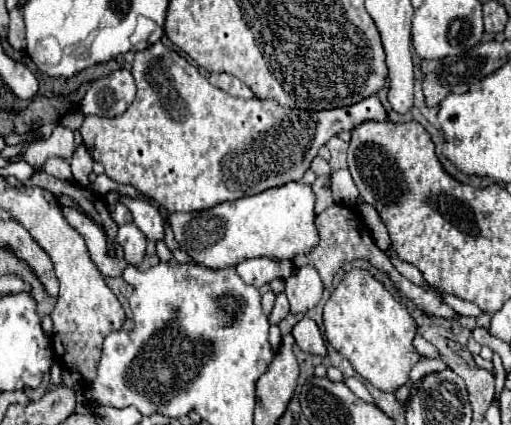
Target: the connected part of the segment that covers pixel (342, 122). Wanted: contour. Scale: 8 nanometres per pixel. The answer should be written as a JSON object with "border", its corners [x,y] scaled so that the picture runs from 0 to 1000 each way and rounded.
{"border":[[[315,96],[292,106],[292,115],[284,120],[268,120],[264,125],[264,144],[260,144],[260,181],[268,191],[268,228],[264,238],[252,247],[252,256],[233,271],[233,275],[190,275],[190,271],[170,271],[162,294],[159,294],[159,318],[162,318],[162,336],[166,346],[174,351],[178,369],[194,384],[205,388],[205,412],[217,416],[221,426],[229,431],[252,431],[260,440],[268,440],[276,454],[299,464],[315,487],[323,487],[327,496],[397,496],[397,492],[409,492],[417,482],[429,482],[436,473],[456,473],[456,468],[472,468],[472,464],[483,464],[483,459],[499,459],[499,454],[511,454],[519,445],[530,445],[530,440],[546,440],[546,435],[558,435],[566,426],[589,426],[593,407],[605,398],[609,388],[609,374],[620,365],[624,346],[636,341],[652,318],[663,318],[667,308],[691,308],[699,294],[714,289],[714,285],[761,285],[757,275],[757,261],[753,252],[746,247],[742,228],[738,224],[726,224],[695,247],[683,247],[683,252],[663,252],[663,256],[648,256],[648,261],[585,261],[585,256],[558,256],[550,252],[546,242],[538,238],[526,238],[526,233],[468,233],[468,228],[456,228],[440,214],[432,214],[429,205],[417,205],[393,172],[386,158],[378,158],[362,134],[354,134],[350,125],[342,125],[335,111],[319,106]]]}

